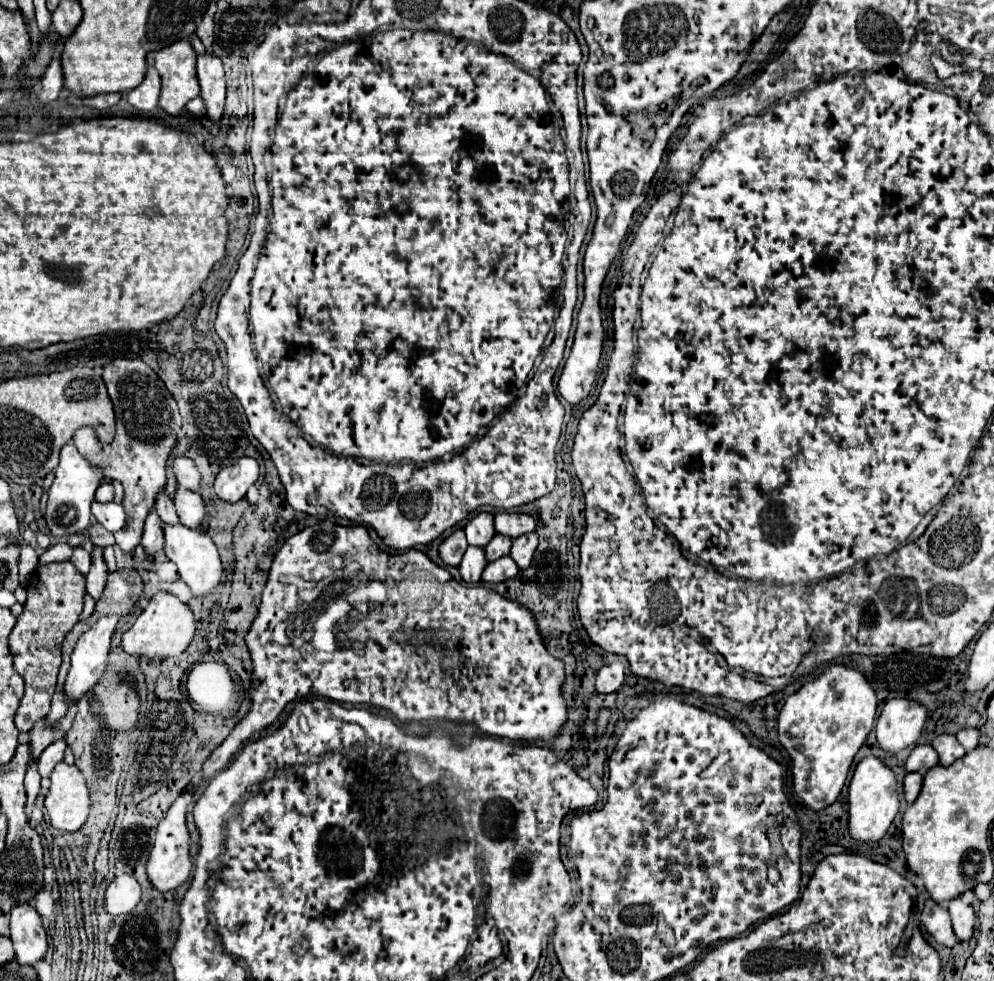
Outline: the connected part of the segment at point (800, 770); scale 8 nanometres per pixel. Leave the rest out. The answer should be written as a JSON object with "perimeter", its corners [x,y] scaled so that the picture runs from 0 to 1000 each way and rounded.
{"perimeter":[[[845,677],[833,679],[823,691],[809,697],[801,707],[797,707],[791,714],[783,730],[783,756],[795,771],[799,807],[807,813],[807,818],[815,826],[827,826],[843,815],[847,801],[853,793],[855,779],[879,740],[881,720],[883,720],[881,707],[877,705],[877,699],[871,695],[871,691],[865,685],[849,681]]]}

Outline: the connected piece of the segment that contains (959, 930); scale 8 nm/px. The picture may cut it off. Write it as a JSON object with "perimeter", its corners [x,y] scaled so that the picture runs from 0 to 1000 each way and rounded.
{"perimeter":[[[962,915],[954,919],[954,930],[956,930],[958,946],[964,960],[976,960],[976,956],[980,954],[980,942],[982,942],[978,924],[972,924],[966,915]]]}

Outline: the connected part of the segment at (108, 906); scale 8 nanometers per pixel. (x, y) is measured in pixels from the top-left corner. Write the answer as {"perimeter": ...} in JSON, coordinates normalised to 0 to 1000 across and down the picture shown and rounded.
{"perimeter":[[[117,893],[105,911],[105,928],[113,934],[129,932],[135,928],[135,924],[141,919],[141,901],[129,893]]]}

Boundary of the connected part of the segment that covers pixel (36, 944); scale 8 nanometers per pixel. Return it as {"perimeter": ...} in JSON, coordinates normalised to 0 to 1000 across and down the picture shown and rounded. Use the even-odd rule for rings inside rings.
{"perimeter":[[[18,922],[12,926],[12,960],[16,979],[20,983],[36,983],[40,977],[44,977],[48,966],[46,948],[42,944],[40,932],[30,922]]]}

